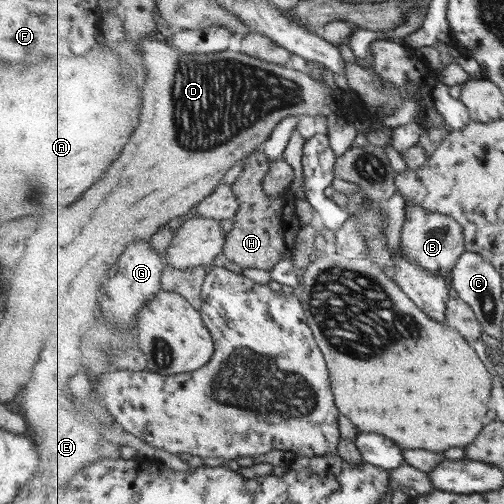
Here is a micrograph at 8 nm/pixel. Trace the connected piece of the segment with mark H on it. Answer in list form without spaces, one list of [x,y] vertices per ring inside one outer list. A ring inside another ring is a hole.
[[[261,148],[243,161],[243,173],[232,184],[238,197],[240,210],[233,219],[233,229],[226,236],[224,256],[239,267],[264,269],[268,272],[281,263],[287,252],[295,252],[295,238],[302,230],[297,216],[297,206],[291,192],[269,196],[263,182],[270,171],[272,161],[265,157]]]

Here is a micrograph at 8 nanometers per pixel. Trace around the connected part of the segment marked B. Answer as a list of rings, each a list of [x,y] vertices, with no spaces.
[[[406,205],[406,223],[402,231],[401,249],[403,253],[414,262],[419,264],[424,270],[445,276],[454,271],[455,264],[466,251],[466,238],[464,229],[451,216],[443,215],[439,212],[430,212],[419,205]]]

